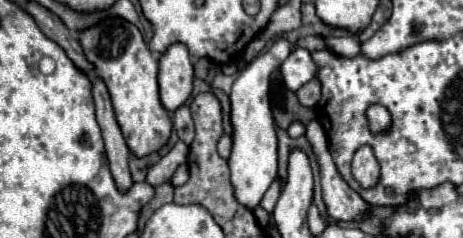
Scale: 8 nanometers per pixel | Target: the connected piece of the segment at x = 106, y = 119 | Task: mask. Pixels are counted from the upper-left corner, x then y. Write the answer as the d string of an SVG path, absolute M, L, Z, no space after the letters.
M92 76L94 82L94 102L96 102L96 118L98 124L102 128L104 134L104 144L106 144L106 156L110 162L110 172L118 184L120 190L128 190L132 184L132 176L128 170L128 146L126 140L120 132L120 126L114 118L114 110L112 110L112 102L108 96L106 86L102 84L100 78Z

